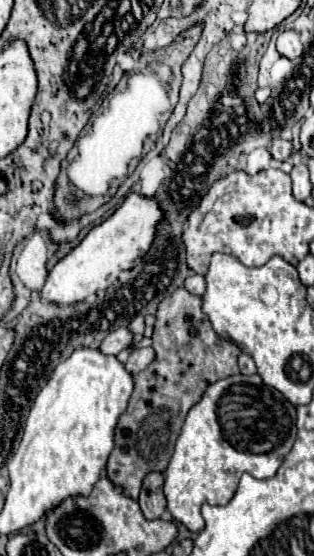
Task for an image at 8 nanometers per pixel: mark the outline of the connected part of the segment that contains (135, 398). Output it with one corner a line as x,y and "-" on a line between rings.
178,288
178,292
172,292
170,296
166,296
166,300
162,300
162,304
158,304
154,334
152,334
152,348
154,348
156,358
146,370
134,376
134,392
128,400
126,412
118,420
116,436
114,436
114,450
110,452
110,458
106,462
108,480
116,488
120,488
124,496
130,496
132,500
138,500
142,480
146,474
166,470
170,456
174,452
174,442
184,424
186,412
202,398
204,390
210,384
226,376
238,374
236,360
240,356
240,348
212,330
210,320
206,320
206,314
202,312
202,298
190,294
186,288

